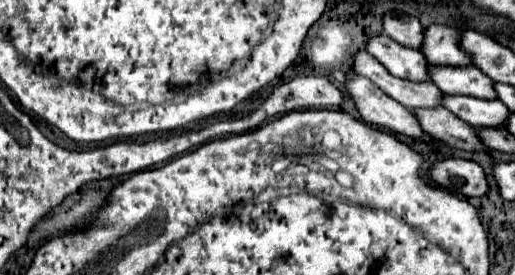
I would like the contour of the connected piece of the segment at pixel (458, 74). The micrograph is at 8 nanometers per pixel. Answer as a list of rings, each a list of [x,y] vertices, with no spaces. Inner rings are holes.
[[[430,64],[430,80],[444,94],[464,94],[484,100],[494,100],[494,82],[474,66],[434,66]]]

